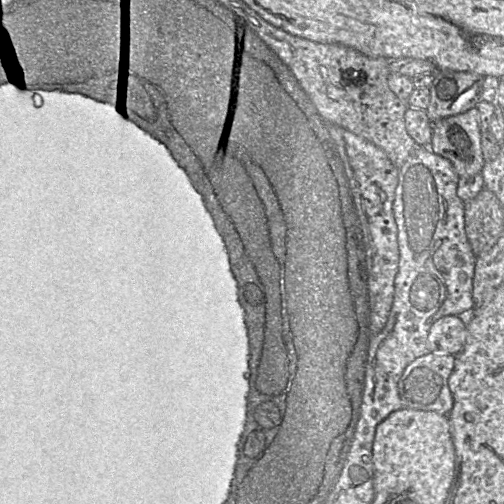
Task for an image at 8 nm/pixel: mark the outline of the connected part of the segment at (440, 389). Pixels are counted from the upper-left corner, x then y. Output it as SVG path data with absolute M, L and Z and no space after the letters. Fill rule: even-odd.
M430 352L416 358L404 370L398 391L404 408L434 411L448 415L453 408L454 399L448 385L448 379L454 369L455 355Z

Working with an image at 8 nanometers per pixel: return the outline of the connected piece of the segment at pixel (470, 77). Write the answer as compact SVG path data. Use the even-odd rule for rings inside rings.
M437 69L430 86L430 102L426 109L429 120L440 119L464 113L475 107L481 100L483 77L471 72Z

